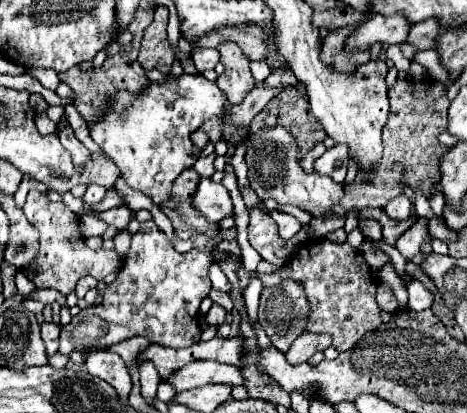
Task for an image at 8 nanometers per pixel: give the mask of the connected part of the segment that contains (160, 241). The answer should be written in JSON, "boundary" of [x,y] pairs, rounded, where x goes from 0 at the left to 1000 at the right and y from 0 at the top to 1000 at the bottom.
{"boundary":[[[332,535],[302,540],[302,554],[285,569],[281,603],[251,676],[225,695],[216,763],[191,763],[173,777],[156,772],[148,787],[135,787],[126,855],[152,860],[156,850],[208,850],[285,811],[310,811],[323,831],[349,831],[370,845],[422,831],[430,816],[426,738],[452,700],[452,680],[443,671],[452,598],[478,581],[463,571],[435,603],[379,613]]]}

